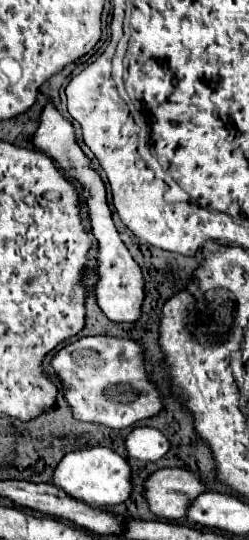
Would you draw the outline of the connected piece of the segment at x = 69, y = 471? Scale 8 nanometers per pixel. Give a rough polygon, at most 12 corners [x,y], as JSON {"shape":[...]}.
{"shape":[[109,447],[67,453],[53,483],[99,507],[133,493],[127,459]]}

